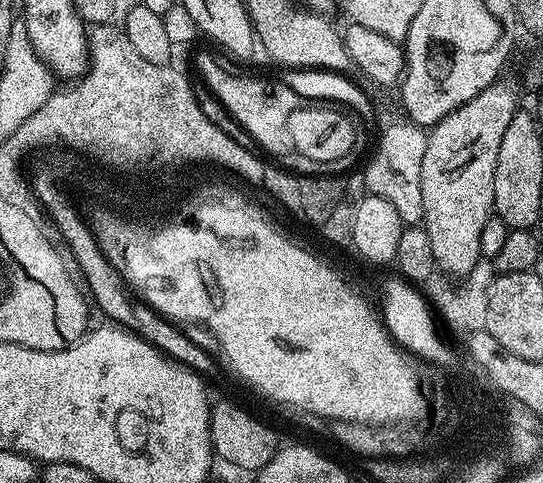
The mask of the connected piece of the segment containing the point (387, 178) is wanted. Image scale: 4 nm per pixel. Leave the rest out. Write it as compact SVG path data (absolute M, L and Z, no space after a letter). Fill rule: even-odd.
M412 122L405 124L389 124L381 132L377 140L377 149L369 160L369 165L363 168L365 187L368 195L387 198L391 206L399 214L402 225L420 225L425 219L423 212L423 154L427 154L427 142L429 141L426 129L420 128Z

